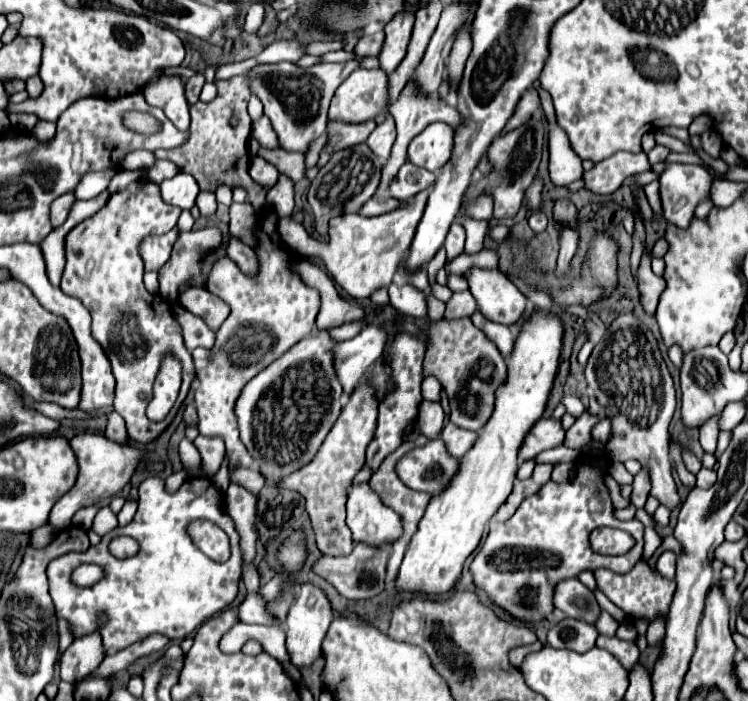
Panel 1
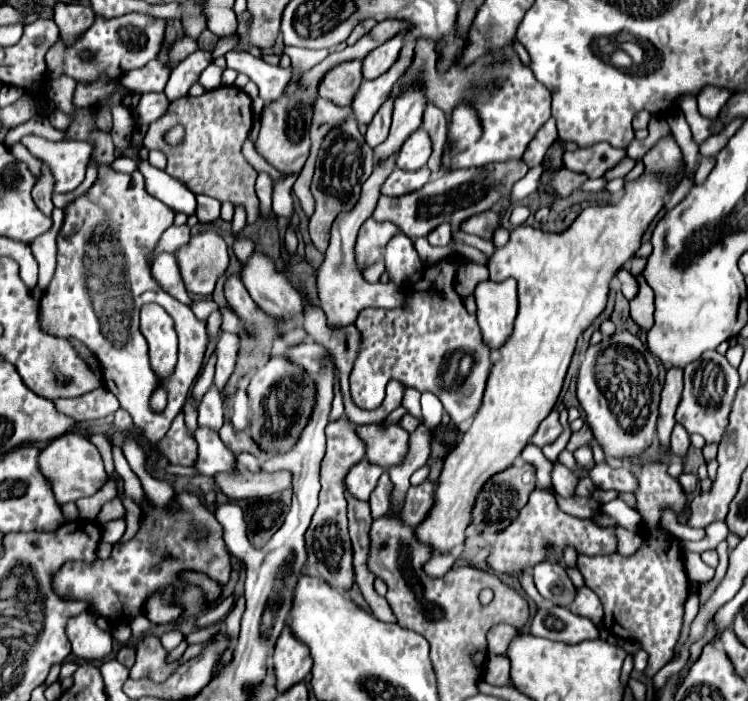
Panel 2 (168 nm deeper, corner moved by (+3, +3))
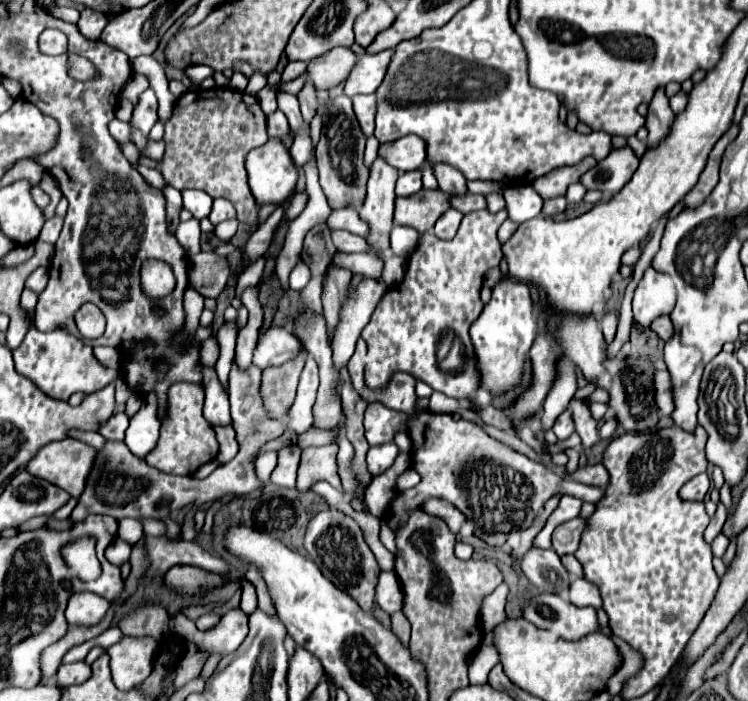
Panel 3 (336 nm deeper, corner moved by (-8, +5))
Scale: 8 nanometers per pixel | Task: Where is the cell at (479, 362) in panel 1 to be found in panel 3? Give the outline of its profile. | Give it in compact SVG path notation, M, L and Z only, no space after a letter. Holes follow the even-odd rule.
M506 208L496 214L490 214L488 210L470 212L464 216L458 234L450 242L436 238L432 230L420 236L418 248L408 258L404 280L388 290L374 310L372 320L362 330L362 338L368 344L364 380L370 390L386 388L396 372L412 374L436 392L456 400L472 398L480 388L482 378L468 330L482 312L480 288L484 274L486 270L500 266L502 250L496 232L506 218ZM442 334L452 334L450 350L458 350L458 364L454 368L448 368L446 360L438 358Z

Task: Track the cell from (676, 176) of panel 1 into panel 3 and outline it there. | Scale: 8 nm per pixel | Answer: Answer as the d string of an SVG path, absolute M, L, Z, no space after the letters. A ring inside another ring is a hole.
M660 88L652 102L650 102L650 110L648 110L648 118L646 118L646 128L648 128L648 146L658 146L668 132L672 130L674 124L674 112L670 110L668 98L664 94L664 88Z

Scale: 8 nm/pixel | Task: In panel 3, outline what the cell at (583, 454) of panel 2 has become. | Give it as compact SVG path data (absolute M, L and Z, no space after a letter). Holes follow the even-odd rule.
M572 400L570 408L572 408L572 418L574 418L574 424L576 424L576 432L582 438L582 446L588 450L600 440L596 420L592 418L592 414L588 410L588 404L584 400Z

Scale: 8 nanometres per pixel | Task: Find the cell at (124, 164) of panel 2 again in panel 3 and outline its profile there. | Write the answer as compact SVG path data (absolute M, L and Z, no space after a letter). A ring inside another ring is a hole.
M140 166L138 168L140 170L140 174L154 186L154 188L164 188L164 178L162 178L162 174L156 170L156 168L148 168L148 166Z

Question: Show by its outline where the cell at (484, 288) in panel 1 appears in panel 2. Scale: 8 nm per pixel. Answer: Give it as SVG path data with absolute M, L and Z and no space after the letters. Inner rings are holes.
M513 278L503 282L481 282L475 288L475 300L481 338L491 350L499 350L513 332L517 316L517 284Z

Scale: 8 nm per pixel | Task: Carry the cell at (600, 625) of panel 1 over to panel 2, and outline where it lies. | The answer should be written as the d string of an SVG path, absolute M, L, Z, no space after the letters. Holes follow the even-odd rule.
M587 586L577 588L575 598L573 598L573 602L571 602L569 608L573 612L581 614L581 616L587 616L589 620L593 620L593 624L597 624L597 626L601 624L601 616L603 616L601 602L599 602L597 594L593 594L593 590L589 590Z

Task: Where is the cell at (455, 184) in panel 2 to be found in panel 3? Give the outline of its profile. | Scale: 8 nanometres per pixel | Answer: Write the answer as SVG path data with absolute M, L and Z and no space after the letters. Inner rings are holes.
M440 188L436 190L420 190L408 198L396 198L394 208L394 224L410 226L418 230L418 234L434 228L436 220L448 210L452 194L444 194Z

